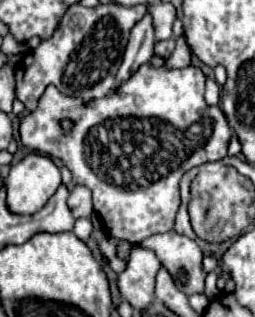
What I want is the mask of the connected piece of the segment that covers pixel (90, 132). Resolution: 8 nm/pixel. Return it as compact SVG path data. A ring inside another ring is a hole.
M141 65L139 71L127 81L123 83L121 87L117 87L115 93L107 95L107 97L101 97L101 99L95 99L87 105L83 105L81 99L77 97L67 97L63 93L59 93L55 87L47 87L37 109L33 113L29 113L27 117L23 117L21 121L21 141L25 147L29 147L31 151L37 151L37 153L45 153L45 155L51 155L51 157L59 157L71 171L73 175L73 185L85 185L91 189L93 193L93 207L95 211L101 215L103 219L103 225L105 225L105 231L109 237L113 239L125 239L125 241L143 241L147 239L149 235L155 235L155 233L165 233L165 231L171 231L173 225L175 225L175 215L177 215L177 209L179 209L179 179L183 177L183 173L187 173L189 169L193 167L199 167L203 163L209 163L209 161L219 161L223 157L227 157L227 145L229 145L229 139L231 139L231 129L227 125L227 119L223 115L223 111L219 109L219 105L207 105L205 99L203 99L203 91L205 91L205 75L201 73L201 69L197 67L185 67L185 69L165 69L165 67L151 67L151 65ZM61 119L73 119L75 121L75 129L71 135L63 135L61 127L59 127L59 121Z

